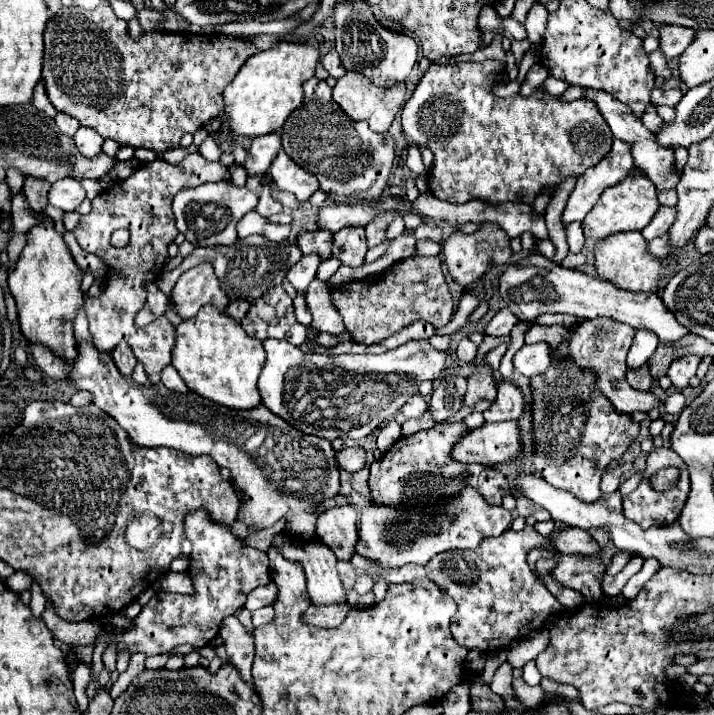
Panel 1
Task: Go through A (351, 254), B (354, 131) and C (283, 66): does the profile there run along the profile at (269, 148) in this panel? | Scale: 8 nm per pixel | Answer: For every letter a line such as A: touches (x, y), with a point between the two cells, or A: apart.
A: apart
B: touches (279, 140)
C: touches (265, 134)

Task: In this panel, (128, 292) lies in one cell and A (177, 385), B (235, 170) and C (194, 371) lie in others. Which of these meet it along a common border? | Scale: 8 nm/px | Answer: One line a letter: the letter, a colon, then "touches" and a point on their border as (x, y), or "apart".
A: touches (162, 369)
B: touches (230, 174)
C: touches (174, 345)

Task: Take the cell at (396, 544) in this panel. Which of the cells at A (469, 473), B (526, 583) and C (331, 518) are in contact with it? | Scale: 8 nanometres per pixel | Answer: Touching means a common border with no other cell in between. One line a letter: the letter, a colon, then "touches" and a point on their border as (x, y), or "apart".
A: touches (472, 487)
B: touches (432, 558)
C: touches (356, 532)

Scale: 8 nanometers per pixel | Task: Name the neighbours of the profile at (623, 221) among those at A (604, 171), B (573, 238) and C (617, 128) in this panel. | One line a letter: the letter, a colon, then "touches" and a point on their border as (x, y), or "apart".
A: touches (601, 195)
B: touches (583, 231)
C: touches (650, 181)

